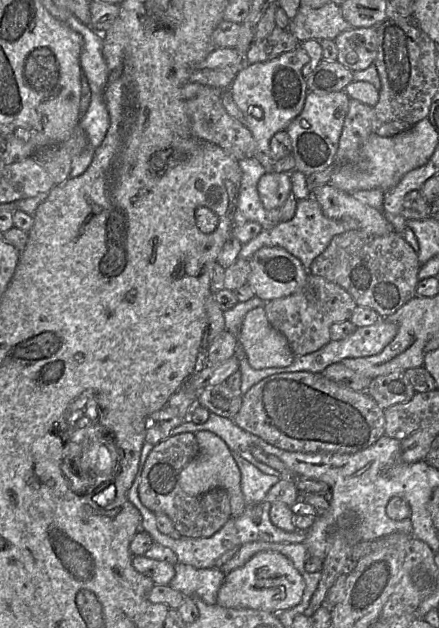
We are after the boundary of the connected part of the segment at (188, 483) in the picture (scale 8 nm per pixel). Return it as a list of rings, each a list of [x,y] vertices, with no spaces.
[[[198,431],[195,437],[199,452],[182,471],[181,486],[185,493],[197,496],[216,488],[225,489],[230,498],[231,517],[240,517],[246,508],[245,498],[241,489],[241,472],[226,442],[210,431]]]

